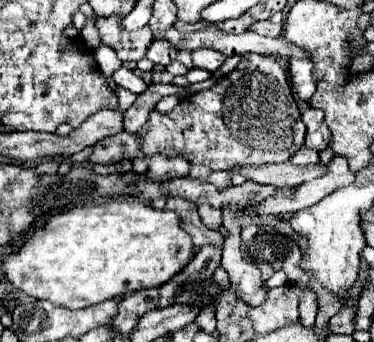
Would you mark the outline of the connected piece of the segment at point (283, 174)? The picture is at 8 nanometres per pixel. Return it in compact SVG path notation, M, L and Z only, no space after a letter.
M291 163L259 165L259 167L235 167L235 169L231 169L231 173L241 173L249 181L263 183L263 185L275 185L275 187L301 185L305 181L311 181L315 177L321 177L325 171L327 171L325 165L295 167Z

